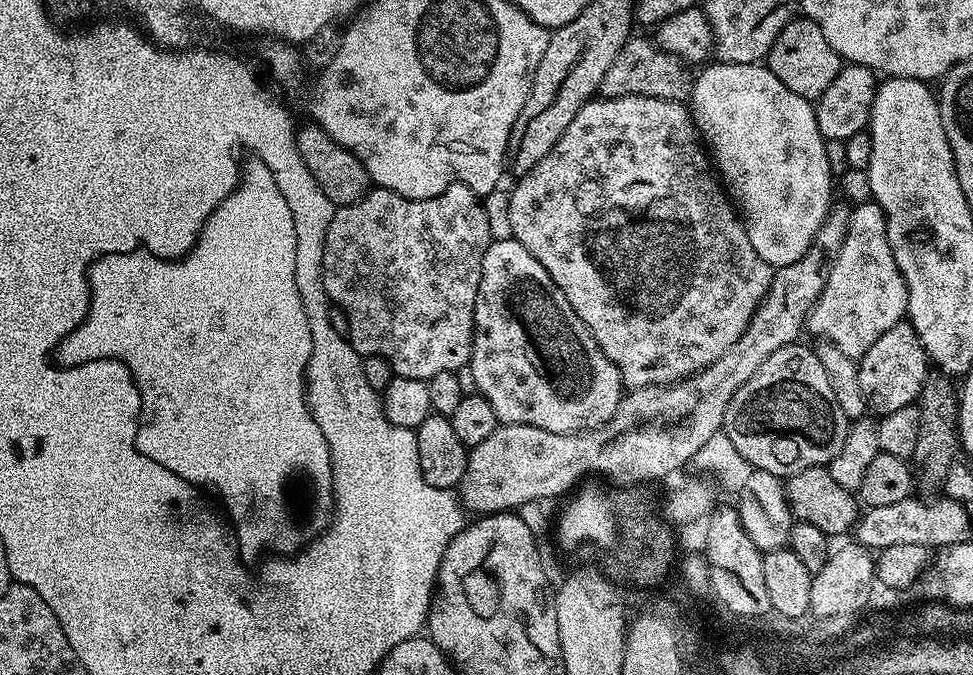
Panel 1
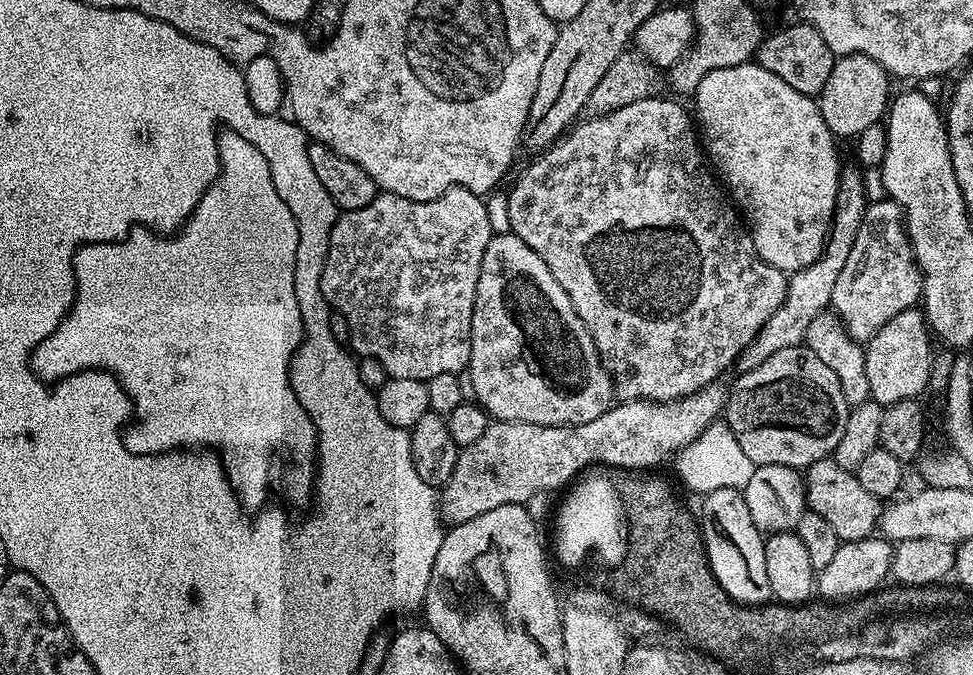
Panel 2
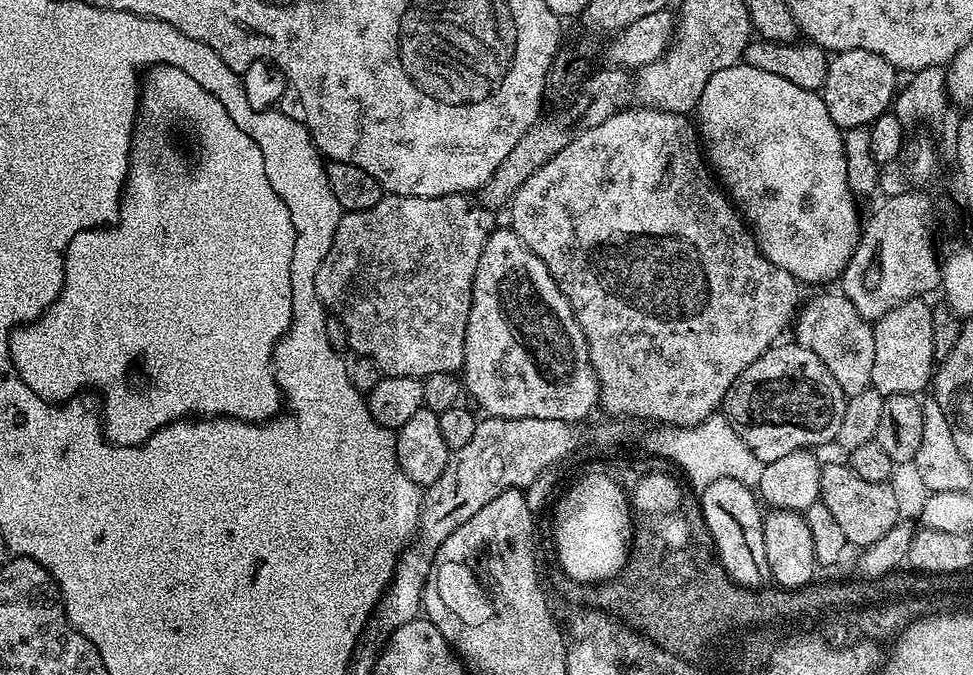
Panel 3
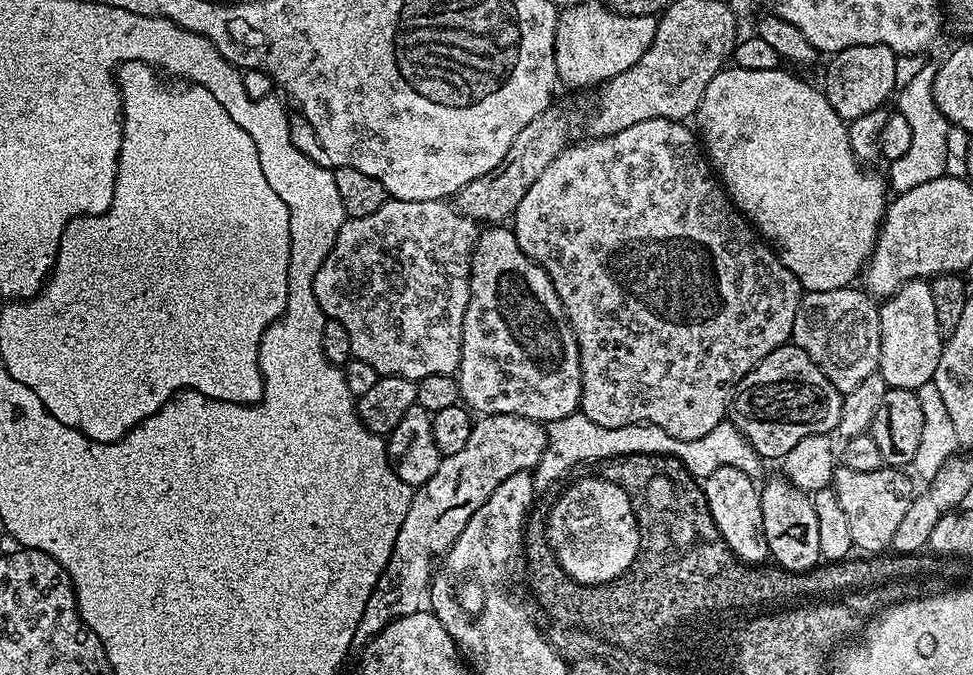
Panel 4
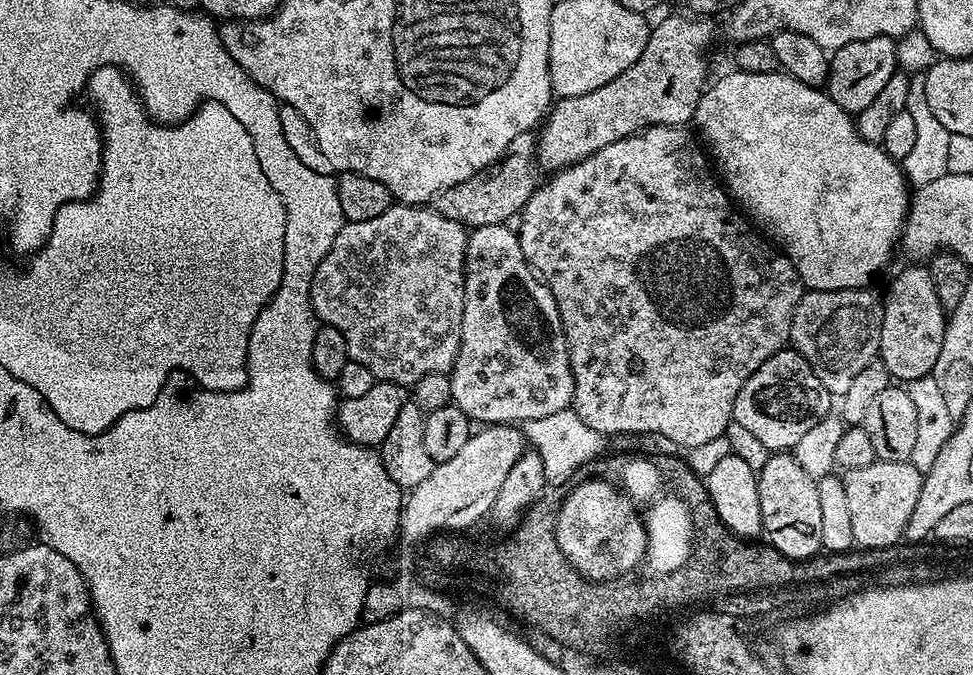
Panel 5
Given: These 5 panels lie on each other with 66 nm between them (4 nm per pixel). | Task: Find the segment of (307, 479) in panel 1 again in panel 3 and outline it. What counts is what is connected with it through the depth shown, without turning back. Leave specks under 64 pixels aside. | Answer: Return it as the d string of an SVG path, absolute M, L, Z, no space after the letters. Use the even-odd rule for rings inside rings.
M149 94L138 109L142 123L135 133L130 153L128 178L124 182L120 201L120 217L111 226L88 228L70 238L70 246L64 251L64 285L58 298L35 322L15 328L8 339L12 365L18 370L22 382L26 382L30 390L38 393L38 398L49 402L63 402L81 395L85 390L95 390L102 401L104 439L119 448L137 448L142 441L149 440L158 430L167 428L175 420L214 416L228 416L231 420L249 422L273 419L281 411L282 393L276 385L276 374L272 371L272 355L276 343L288 333L292 321L290 262L294 258L296 231L294 222L290 222L290 210L286 210L286 202L282 202L282 198L274 194L274 186L270 186L262 162L262 150L258 150L254 138L250 138L250 134L246 134L246 130L242 130L238 122L234 122L222 102L195 94L156 95L160 94ZM175 120L185 120L196 135L200 153L196 156L193 168L188 165L188 160L182 153L175 152L160 137L160 132L156 129L156 124L164 128Z

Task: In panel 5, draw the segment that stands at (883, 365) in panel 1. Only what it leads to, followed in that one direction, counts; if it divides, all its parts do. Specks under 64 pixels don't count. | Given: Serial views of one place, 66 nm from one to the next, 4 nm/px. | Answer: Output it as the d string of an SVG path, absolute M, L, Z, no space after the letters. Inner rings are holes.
M924 266L912 267L916 268L904 268L893 278L888 288L888 300L886 296L883 301L884 321L878 358L896 382L931 376L934 362L938 362L938 353L942 351L946 323L946 313L942 302L938 302L938 290L934 288L931 271Z

